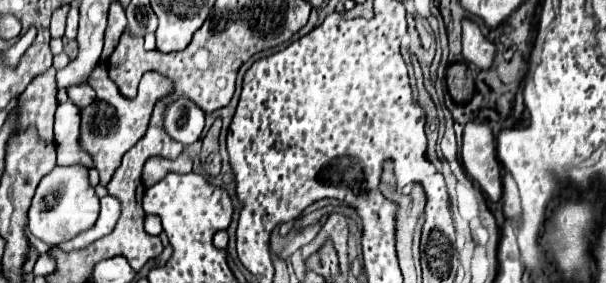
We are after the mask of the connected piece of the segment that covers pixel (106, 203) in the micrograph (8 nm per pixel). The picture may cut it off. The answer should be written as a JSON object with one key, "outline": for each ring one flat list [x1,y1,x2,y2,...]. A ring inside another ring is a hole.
{"outline":[[105,196,105,198,101,198,101,212,99,212,97,222,89,230,85,230,83,234,79,234,75,240,63,242,57,248,63,252,71,252,71,250,79,250,79,248,89,246,91,242,107,236,115,228,117,218,119,218,119,200]]}

